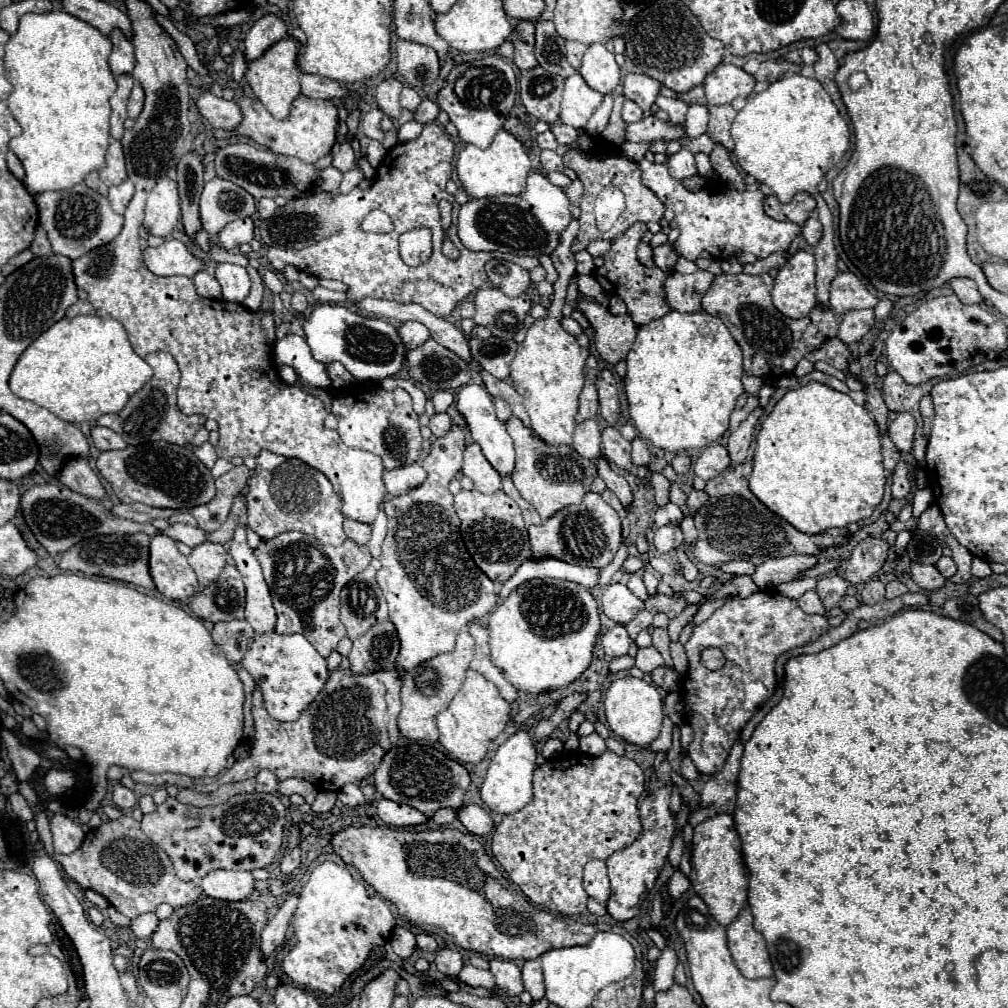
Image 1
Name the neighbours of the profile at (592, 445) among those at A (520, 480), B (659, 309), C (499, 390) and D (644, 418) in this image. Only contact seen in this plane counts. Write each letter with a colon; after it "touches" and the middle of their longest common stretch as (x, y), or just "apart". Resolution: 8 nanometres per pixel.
A: touches (582, 455)
B: apart
C: apart
D: apart

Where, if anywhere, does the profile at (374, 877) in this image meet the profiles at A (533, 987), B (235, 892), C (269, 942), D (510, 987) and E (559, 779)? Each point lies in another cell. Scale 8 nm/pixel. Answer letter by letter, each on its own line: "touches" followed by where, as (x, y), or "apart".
A: touches (529, 959)
B: apart
C: apart
D: touches (505, 959)
E: touches (499, 867)

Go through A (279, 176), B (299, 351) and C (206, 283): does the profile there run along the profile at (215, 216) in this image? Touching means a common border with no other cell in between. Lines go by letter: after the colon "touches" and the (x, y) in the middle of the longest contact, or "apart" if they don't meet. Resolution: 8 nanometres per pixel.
A: touches (239, 187)
B: apart
C: apart

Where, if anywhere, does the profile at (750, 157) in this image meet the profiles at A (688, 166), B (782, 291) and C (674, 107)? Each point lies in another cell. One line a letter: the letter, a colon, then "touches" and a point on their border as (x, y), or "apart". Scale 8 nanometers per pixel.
A: apart
B: touches (815, 276)
C: apart

